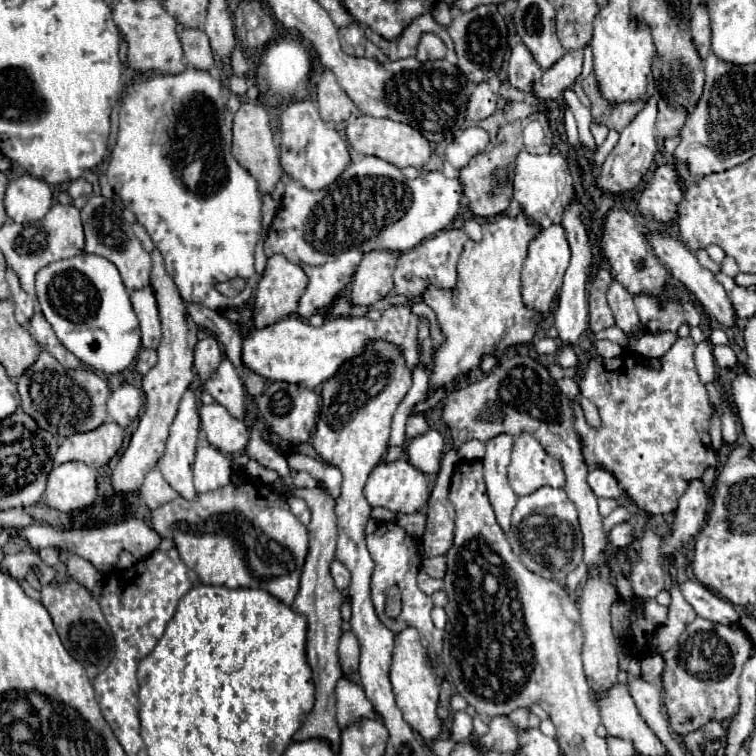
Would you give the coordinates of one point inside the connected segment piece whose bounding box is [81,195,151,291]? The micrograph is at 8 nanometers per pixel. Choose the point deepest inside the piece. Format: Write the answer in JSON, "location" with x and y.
{"location":[107,234]}

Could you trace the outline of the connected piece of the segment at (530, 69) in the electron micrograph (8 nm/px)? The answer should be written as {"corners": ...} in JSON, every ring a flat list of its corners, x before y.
{"corners":[[517,43,511,49,511,57,509,57,509,65,507,65,509,83,521,91,529,91,531,83,537,81,541,75,543,75,543,69,531,57,531,51,523,43]]}

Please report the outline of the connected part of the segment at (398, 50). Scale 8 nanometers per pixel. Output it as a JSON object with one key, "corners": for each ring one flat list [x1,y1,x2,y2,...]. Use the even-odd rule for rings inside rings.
{"corners":[[425,13,425,15,417,17,417,19,413,19,413,21,403,29,403,33,401,33,397,39,393,39,393,41,389,41,389,39,377,35,375,31,371,31,369,27,365,27,367,39,373,41,391,61,399,61,399,59,405,59,405,57,415,57,415,49,417,49,419,37,421,37,421,33,425,33,425,31,439,35,439,37,443,39,443,43,445,43,449,49,453,49,453,41,451,41,447,29,441,27,441,25,437,25,437,23,433,21,431,13]]}

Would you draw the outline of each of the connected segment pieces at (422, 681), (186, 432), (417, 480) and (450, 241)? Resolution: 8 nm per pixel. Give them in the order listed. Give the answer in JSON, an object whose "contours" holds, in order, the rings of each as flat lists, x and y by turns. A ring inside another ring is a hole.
{"contours":[[[407,627,401,633,395,635,395,647,393,647,393,661,391,661,391,683,393,683,393,695,397,701,397,707,403,713,403,719,427,741,431,743,439,731,441,721,437,717,437,701,439,701,439,685,437,675,429,663,427,651,423,649,419,641,419,633,415,627]],[[187,391,179,403,179,411,177,417,169,429,169,439,167,439,167,449,163,459,157,463,157,469,163,473,165,481,185,499,195,501,197,497,197,489,193,485,193,459,195,459,195,449,197,449,197,437,199,437,199,413,197,413,199,401,197,395,193,391]],[[397,459,395,463,379,463,365,485,365,497,371,507,385,507,393,513,417,513,429,499,429,483,423,471,413,467,407,459]],[[445,229,435,237,429,237,427,241,419,243,415,249,401,253,395,269,395,291,409,299,415,299,417,295,423,293,427,283,433,283,435,287,445,287,445,289,455,287,455,279,457,279,455,265,459,261,465,241,467,241,467,235,463,233,463,229]]]}

